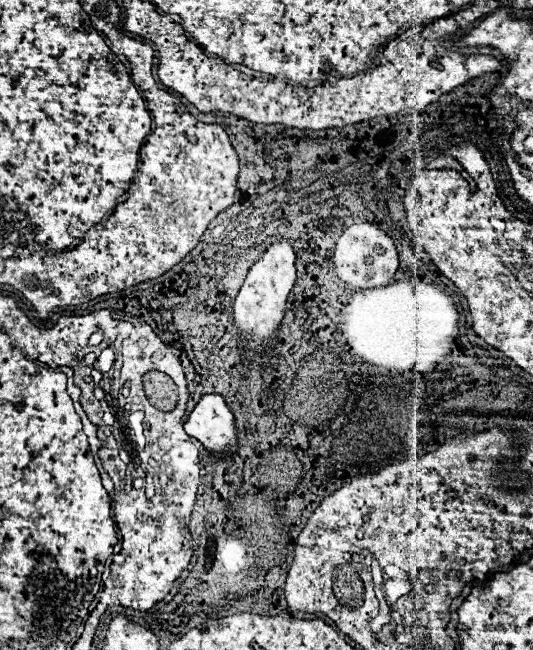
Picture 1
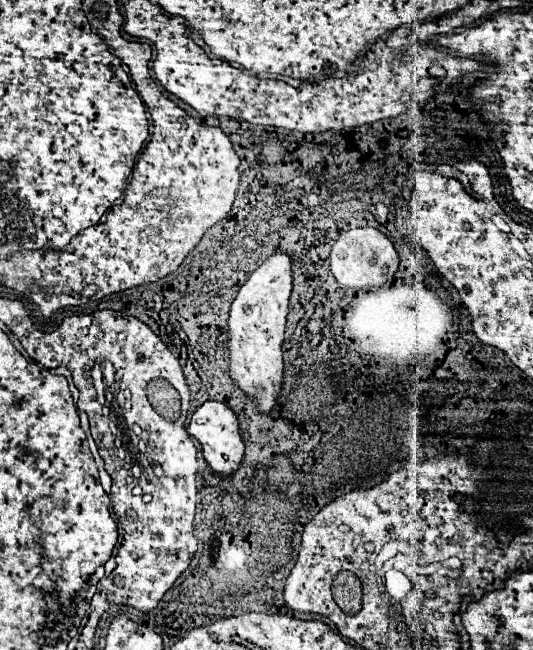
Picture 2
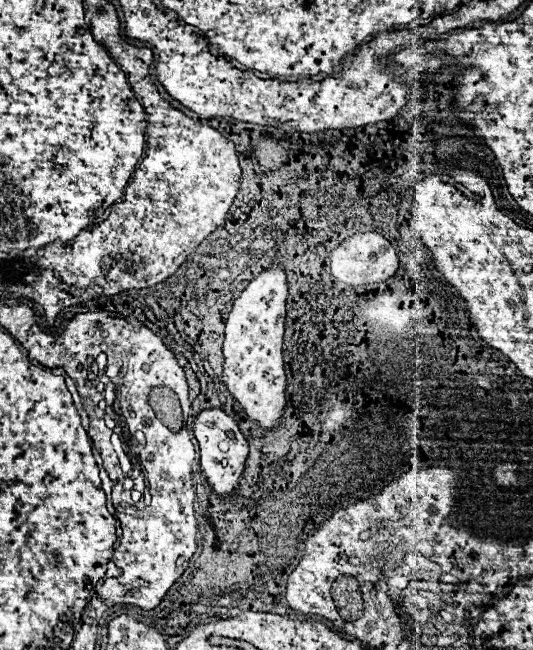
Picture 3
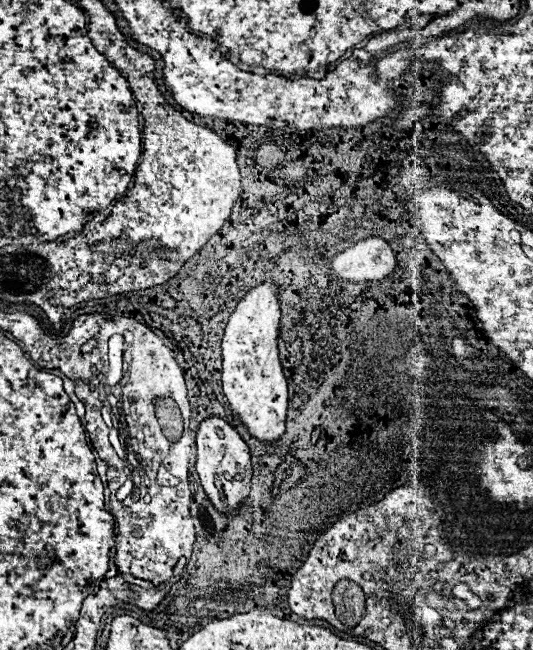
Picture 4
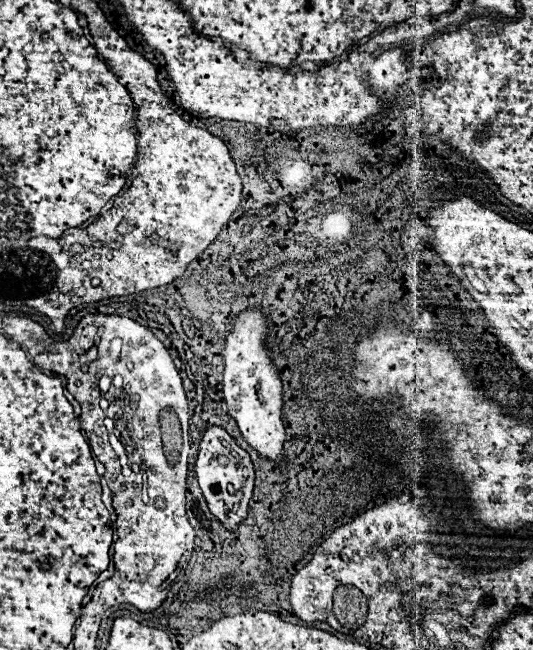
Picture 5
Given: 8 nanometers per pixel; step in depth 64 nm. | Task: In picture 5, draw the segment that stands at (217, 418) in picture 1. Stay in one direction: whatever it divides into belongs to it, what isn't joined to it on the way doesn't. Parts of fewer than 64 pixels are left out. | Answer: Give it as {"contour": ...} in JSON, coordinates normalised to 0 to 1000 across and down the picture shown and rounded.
{"contour":[[[390,655],[375,674],[375,692],[368,708],[368,732],[375,751],[386,763],[394,788],[428,812],[439,815],[465,791],[465,772],[473,766],[477,751],[477,717],[458,689],[417,658],[417,655]]]}

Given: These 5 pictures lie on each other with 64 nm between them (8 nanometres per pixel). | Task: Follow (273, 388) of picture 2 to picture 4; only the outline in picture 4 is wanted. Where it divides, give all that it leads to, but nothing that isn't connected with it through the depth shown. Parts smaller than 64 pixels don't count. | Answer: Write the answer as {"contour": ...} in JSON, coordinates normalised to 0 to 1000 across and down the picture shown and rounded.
{"contour":[[[499,431],[462,449],[435,480],[424,514],[417,520],[420,548],[420,606],[443,631],[447,646],[465,665],[495,680],[522,677],[533,668],[537,625],[540,625],[540,585],[529,575],[522,517],[525,517],[525,440]]]}

